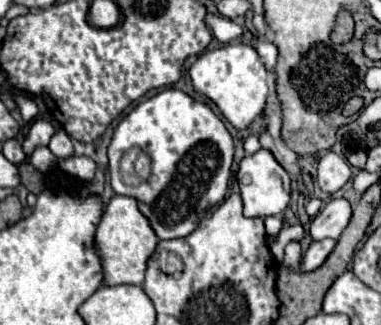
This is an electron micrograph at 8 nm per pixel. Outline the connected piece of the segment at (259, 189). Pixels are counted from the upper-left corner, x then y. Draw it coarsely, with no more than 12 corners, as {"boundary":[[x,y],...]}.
{"boundary":[[261,149],[239,163],[245,217],[279,215],[291,179]]}

